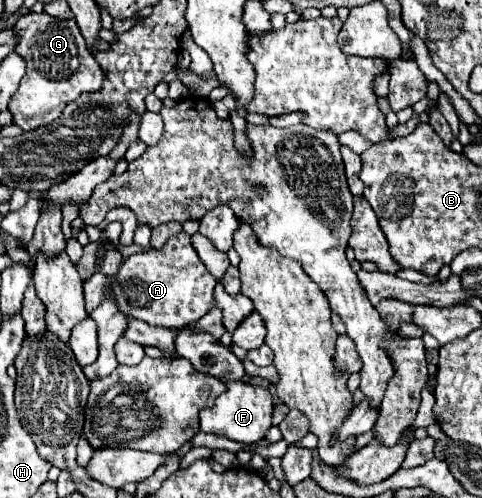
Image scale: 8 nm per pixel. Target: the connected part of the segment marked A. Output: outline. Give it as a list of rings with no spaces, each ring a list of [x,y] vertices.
[[[179,232],[165,244],[165,250],[151,248],[125,258],[115,278],[105,278],[103,274],[95,272],[83,284],[85,310],[87,314],[91,314],[105,298],[113,298],[117,302],[117,308],[125,316],[171,330],[183,328],[197,322],[213,308],[215,282],[217,280],[205,270],[205,264],[197,258],[197,252],[189,242],[189,234]]]

